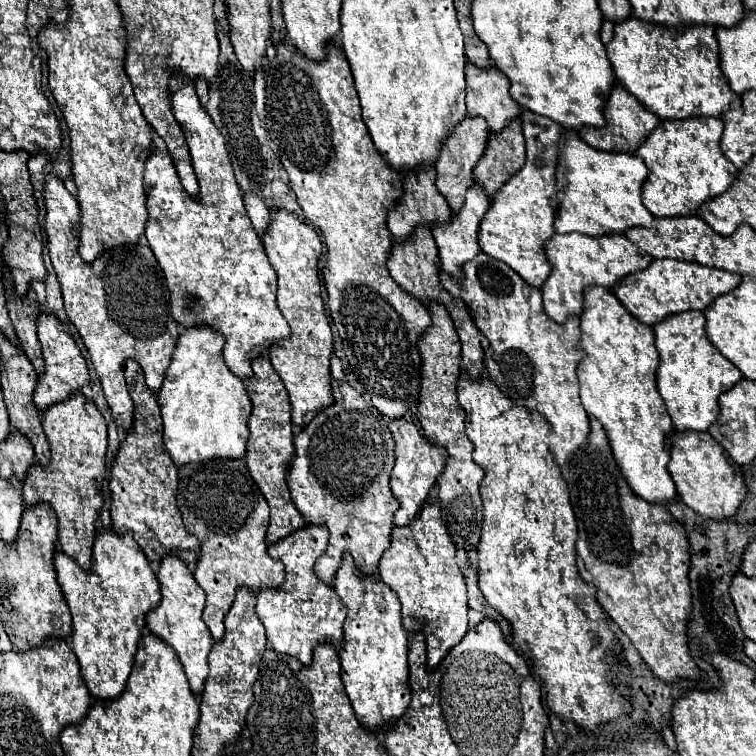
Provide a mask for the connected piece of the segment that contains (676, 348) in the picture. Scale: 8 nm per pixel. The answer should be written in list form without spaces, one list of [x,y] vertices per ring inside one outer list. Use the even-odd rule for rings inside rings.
[[[703,312],[669,314],[653,326],[661,364],[657,390],[667,406],[675,430],[707,430],[719,414],[717,398],[741,380],[741,372],[707,340]]]

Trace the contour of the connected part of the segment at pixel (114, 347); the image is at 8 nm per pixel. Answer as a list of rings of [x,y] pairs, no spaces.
[[[47,174],[43,198],[47,208],[47,246],[51,254],[51,264],[61,284],[65,312],[75,324],[91,356],[93,368],[101,380],[101,388],[109,402],[115,424],[127,430],[133,426],[133,402],[127,392],[121,364],[127,358],[137,360],[145,372],[147,386],[157,392],[163,382],[163,374],[171,362],[175,342],[179,338],[177,322],[171,318],[169,310],[169,290],[163,272],[159,270],[151,248],[147,248],[147,244],[143,242],[105,250],[105,254],[95,258],[93,264],[83,262],[77,250],[79,206],[75,196],[67,192],[63,180],[53,174]]]

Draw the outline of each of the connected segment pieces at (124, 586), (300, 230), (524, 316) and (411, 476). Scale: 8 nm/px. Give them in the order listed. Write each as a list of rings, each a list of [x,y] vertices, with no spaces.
[[[97,530],[89,570],[79,568],[79,564],[61,550],[55,550],[53,564],[73,616],[71,646],[81,664],[87,688],[95,698],[117,698],[125,690],[139,638],[145,634],[145,616],[161,598],[157,576],[133,536],[113,530]]]
[[[279,208],[271,212],[271,222],[263,234],[263,246],[271,266],[277,272],[277,306],[291,326],[291,336],[287,340],[271,344],[269,358],[289,392],[293,424],[305,426],[319,410],[333,404],[329,374],[333,334],[321,300],[321,282],[317,268],[321,256],[321,240],[309,224],[299,220],[295,214]]]
[[[479,252],[463,266],[463,286],[439,270],[439,280],[447,292],[461,298],[481,332],[485,368],[499,388],[517,404],[533,408],[551,424],[551,452],[559,466],[587,442],[589,420],[579,400],[577,364],[585,352],[579,352],[579,316],[569,316],[565,324],[551,320],[543,308],[541,290],[529,286],[505,262]]]
[[[405,418],[397,420],[395,424],[389,422],[389,430],[395,440],[395,466],[391,472],[391,490],[401,502],[401,508],[395,512],[395,524],[397,526],[407,526],[421,510],[425,504],[431,486],[435,484],[437,476],[443,472],[447,450],[441,446],[431,444],[425,436],[419,436],[419,428],[413,422],[407,422]]]

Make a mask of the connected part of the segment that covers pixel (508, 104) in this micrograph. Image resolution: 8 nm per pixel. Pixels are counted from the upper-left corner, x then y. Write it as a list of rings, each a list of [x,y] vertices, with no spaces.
[[[465,64],[467,78],[467,114],[483,116],[491,132],[503,130],[515,116],[521,114],[521,106],[509,94],[507,76],[497,70],[479,70],[475,64]]]

